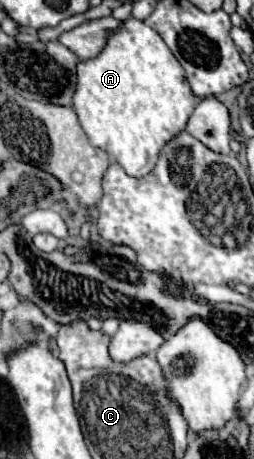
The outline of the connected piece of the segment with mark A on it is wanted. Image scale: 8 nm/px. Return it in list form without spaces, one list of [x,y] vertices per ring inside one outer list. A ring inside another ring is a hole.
[[[137,17],[121,21],[93,59],[77,63],[73,109],[79,123],[89,141],[105,149],[133,177],[147,175],[155,167],[165,139],[185,129],[197,101],[171,49],[157,31]]]

